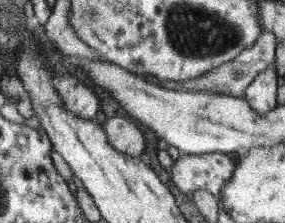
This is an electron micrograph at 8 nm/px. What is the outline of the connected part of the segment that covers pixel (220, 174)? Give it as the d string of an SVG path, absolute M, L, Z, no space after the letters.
M227 153L181 154L168 170L171 182L182 194L190 190L197 193L205 188L221 198L221 191L230 182L238 164L239 158Z

